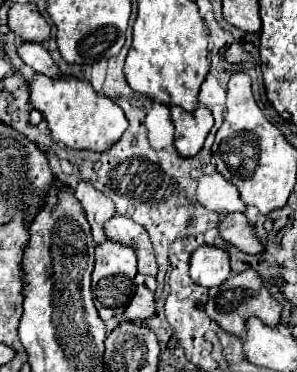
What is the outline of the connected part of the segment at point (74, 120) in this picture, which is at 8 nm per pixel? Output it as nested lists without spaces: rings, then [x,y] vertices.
[[[22,43],[18,55],[36,73],[42,73],[36,75],[30,85],[30,103],[34,103],[34,107],[44,115],[54,141],[60,141],[70,149],[102,153],[122,137],[128,127],[128,119],[112,99],[108,99],[106,95],[98,95],[88,81],[80,81],[74,77],[62,79],[58,65],[40,43]]]

